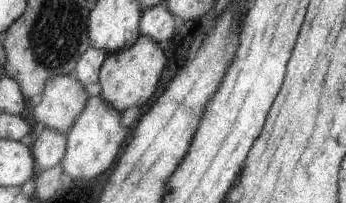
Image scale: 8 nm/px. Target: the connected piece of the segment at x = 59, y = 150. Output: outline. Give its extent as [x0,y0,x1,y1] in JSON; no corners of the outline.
[32,127,66,172]

